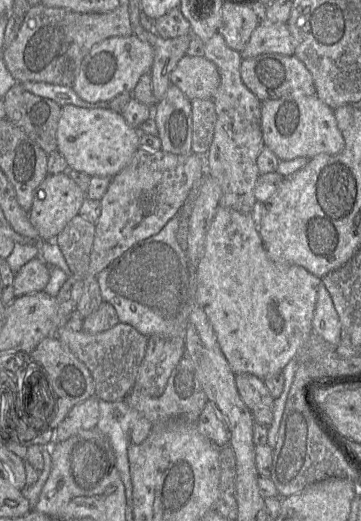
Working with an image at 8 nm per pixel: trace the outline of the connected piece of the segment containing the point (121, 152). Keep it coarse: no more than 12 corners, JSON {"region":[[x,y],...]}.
{"region":[[61,107],[68,168],[113,177],[140,133],[108,108]]}

